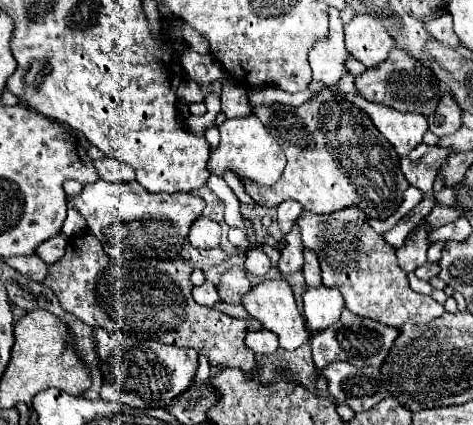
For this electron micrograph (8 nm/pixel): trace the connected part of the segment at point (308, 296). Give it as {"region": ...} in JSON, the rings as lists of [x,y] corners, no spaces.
{"region":[[[305,287],[303,291],[303,313],[307,325],[313,333],[325,329],[325,325],[333,325],[343,311],[343,297],[333,287]]]}

